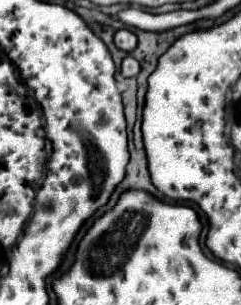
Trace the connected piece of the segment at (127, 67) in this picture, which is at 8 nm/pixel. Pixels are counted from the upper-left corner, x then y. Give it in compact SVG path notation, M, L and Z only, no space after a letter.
M128 55L128 57L122 61L122 69L120 69L120 71L122 71L124 77L136 77L136 75L140 73L140 63L138 63L134 57Z

